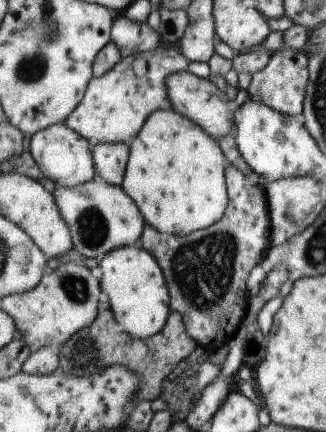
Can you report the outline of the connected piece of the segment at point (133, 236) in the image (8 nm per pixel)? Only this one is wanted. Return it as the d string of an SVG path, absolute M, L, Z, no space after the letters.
M97 176L81 187L56 185L54 195L58 198L59 209L63 211L67 225L72 228L75 250L86 258L99 262L115 249L135 247L142 243L145 219L134 199L122 186L109 185Z

